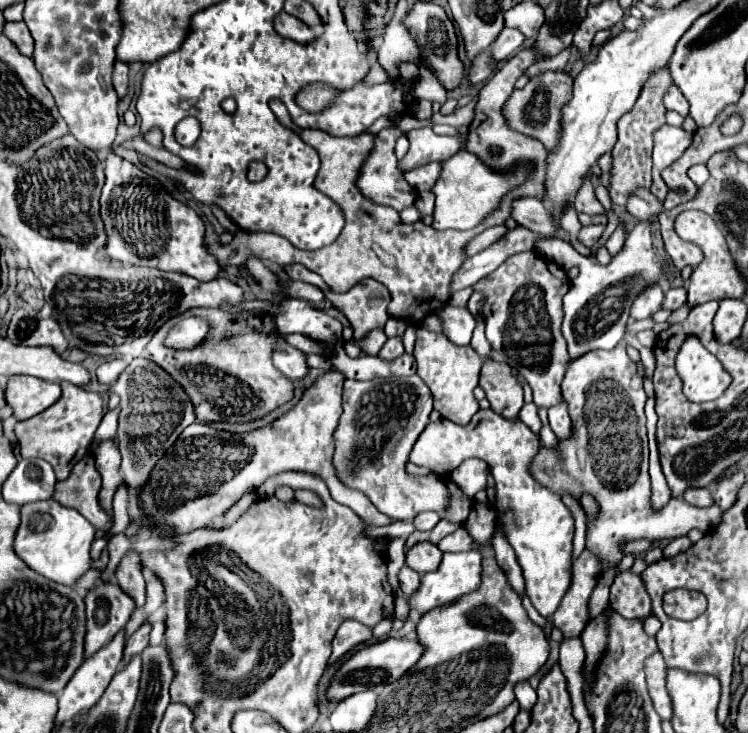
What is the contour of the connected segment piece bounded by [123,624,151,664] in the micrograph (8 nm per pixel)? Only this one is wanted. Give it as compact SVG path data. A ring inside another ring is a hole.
M149 624L141 625L137 632L127 639L123 650L123 664L127 664L133 656L140 654L148 645L150 631L151 626Z

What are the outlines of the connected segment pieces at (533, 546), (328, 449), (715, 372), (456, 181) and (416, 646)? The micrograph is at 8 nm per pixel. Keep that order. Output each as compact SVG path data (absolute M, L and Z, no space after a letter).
M491 408L489 410L479 410L475 414L475 418L465 424L465 426L457 426L451 420L439 420L439 422L431 422L425 426L425 430L421 432L419 440L415 442L409 460L417 466L425 466L431 472L437 472L439 476L449 476L451 470L455 466L459 466L463 460L467 458L475 458L475 456L483 456L483 460L489 464L491 474L495 478L495 495L497 504L497 528L503 528L509 544L513 546L517 560L523 568L523 576L525 576L525 586L527 586L527 594L533 602L533 606L537 608L537 612L543 618L551 618L555 614L555 610L559 608L563 596L567 594L569 586L571 586L571 568L573 568L573 516L569 512L569 508L561 502L561 496L551 492L549 488L543 488L531 474L529 474L529 466L531 460L535 458L535 454L539 452L539 438L523 424L523 422L511 422L505 420L503 416L495 414Z
M329 372L321 376L309 390L305 390L299 404L285 416L273 422L273 426L255 430L251 434L229 434L213 430L209 424L191 424L179 436L179 440L165 452L151 472L151 478L141 494L141 508L145 516L159 522L163 532L185 534L195 528L211 526L213 518L227 512L243 494L257 490L269 476L285 470L309 472L321 476L333 500L349 506L363 520L373 526L387 526L393 520L383 516L363 492L347 488L331 466L333 456L333 432L343 414L341 390L343 374Z
M689 338L677 356L677 372L683 380L683 392L691 402L719 398L731 384L729 372L709 354L697 338Z
M459 150L455 156L443 162L443 174L437 180L433 194L437 196L435 212L433 212L433 228L435 230L471 230L483 224L483 220L499 208L501 198L527 180L527 168L531 164L517 164L511 174L497 172L483 164L475 154L467 150Z
M387 638L387 640L377 642L373 646L361 648L335 674L335 678L327 690L329 698L331 698L331 702L343 700L351 694L363 692L363 690L373 688L377 684L391 684L391 682L399 680L409 668L413 668L417 664L419 656L423 656L423 644L419 644L417 640L403 640L403 638Z

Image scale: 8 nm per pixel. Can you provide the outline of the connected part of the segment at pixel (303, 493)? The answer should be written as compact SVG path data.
M295 490L295 498L296 500L313 507L323 507L320 498L315 493L308 490Z

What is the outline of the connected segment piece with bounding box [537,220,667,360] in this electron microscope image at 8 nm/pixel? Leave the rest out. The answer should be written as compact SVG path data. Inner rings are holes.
M645 220L637 224L629 232L623 250L617 256L613 256L611 262L605 266L581 256L569 242L563 242L561 238L543 238L537 242L537 248L541 248L541 252L549 260L564 268L577 266L581 270L581 274L571 282L571 290L563 298L563 336L567 340L571 360L587 354L589 350L613 350L625 334L629 308L635 296L639 296L643 288L667 280L665 268L655 260L655 252L651 246L651 222ZM611 288L615 288L613 294Z

